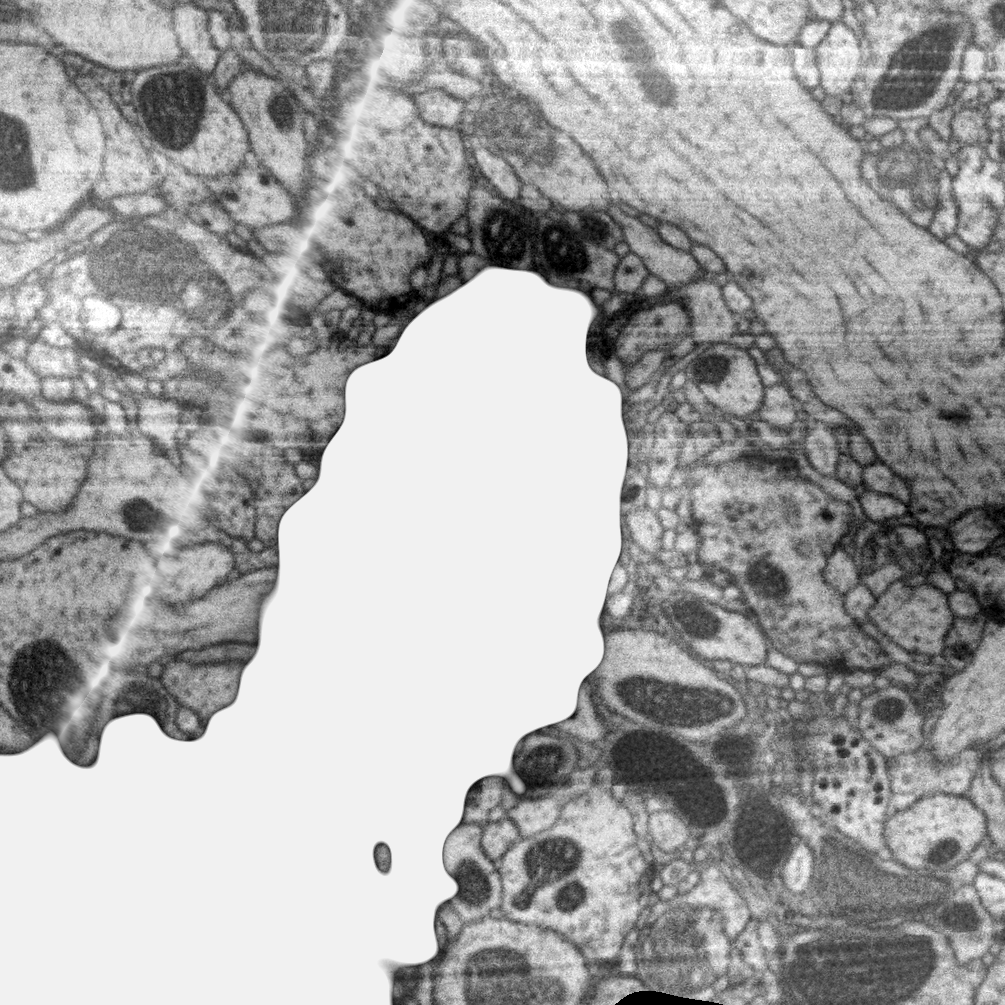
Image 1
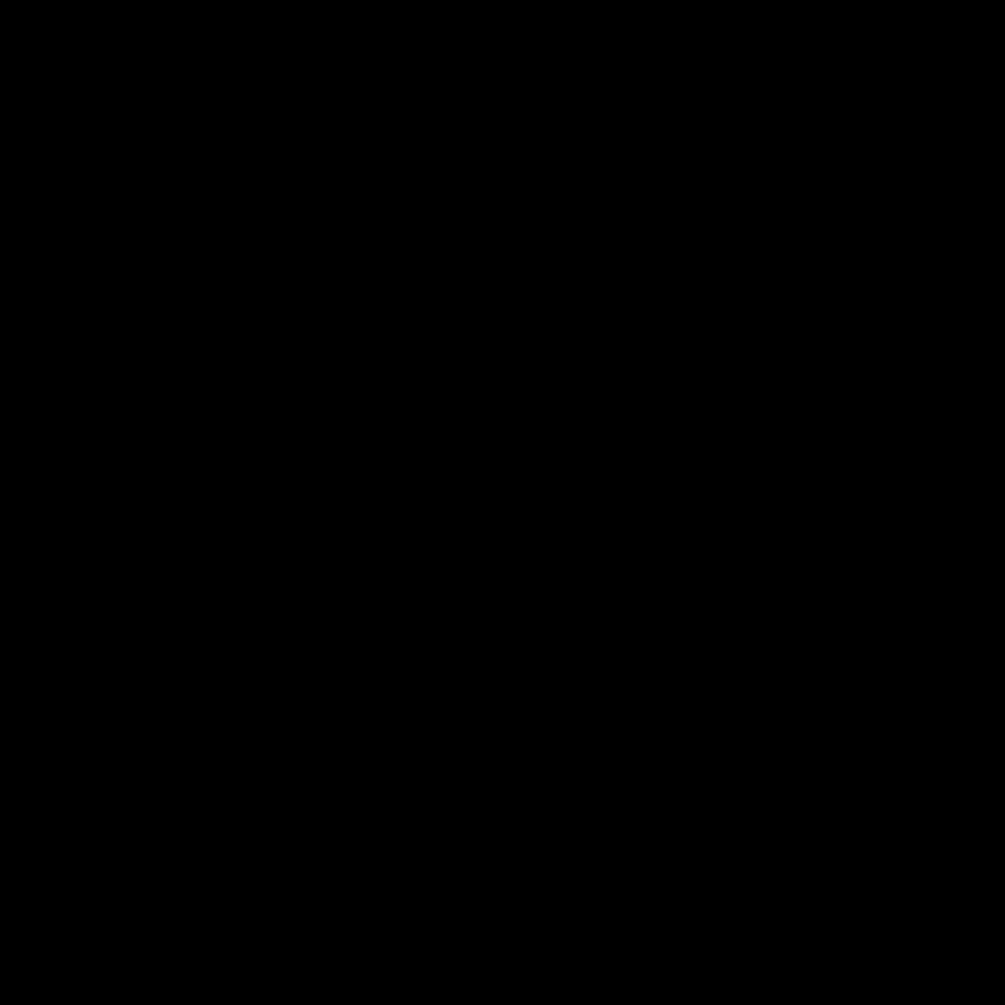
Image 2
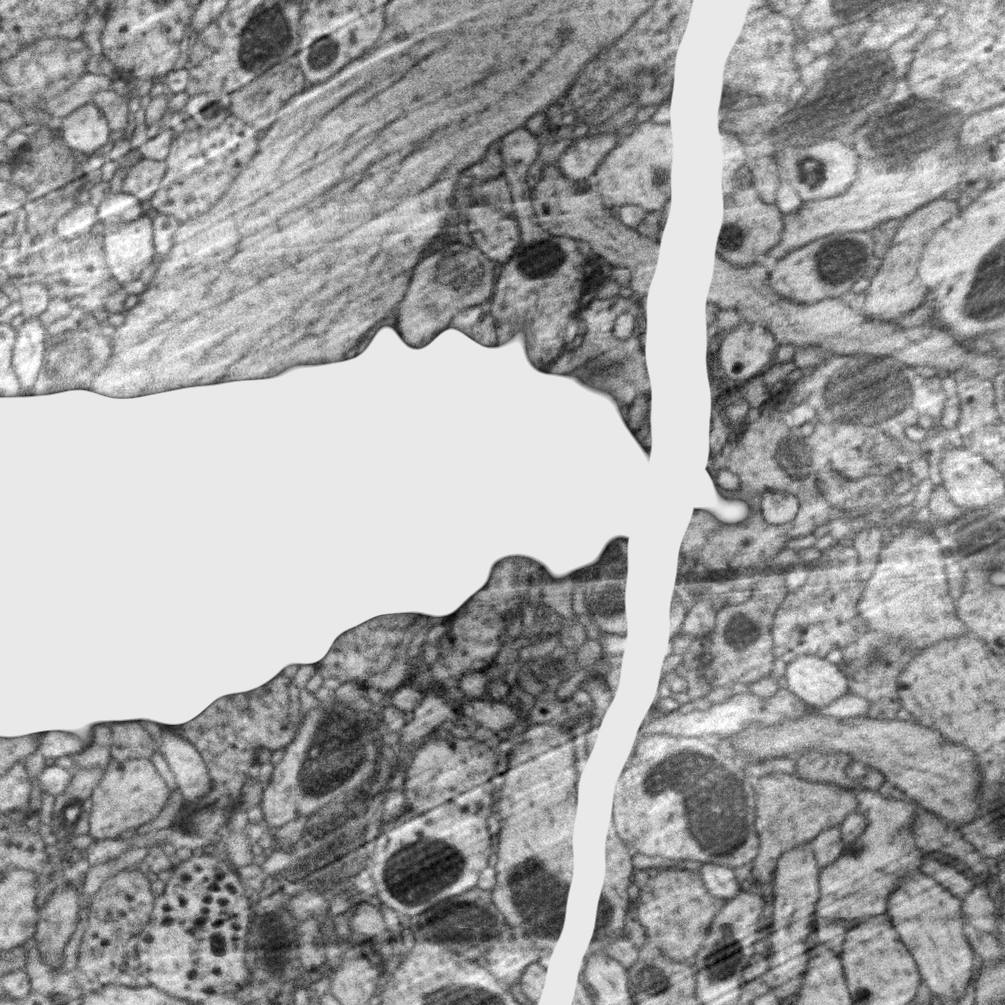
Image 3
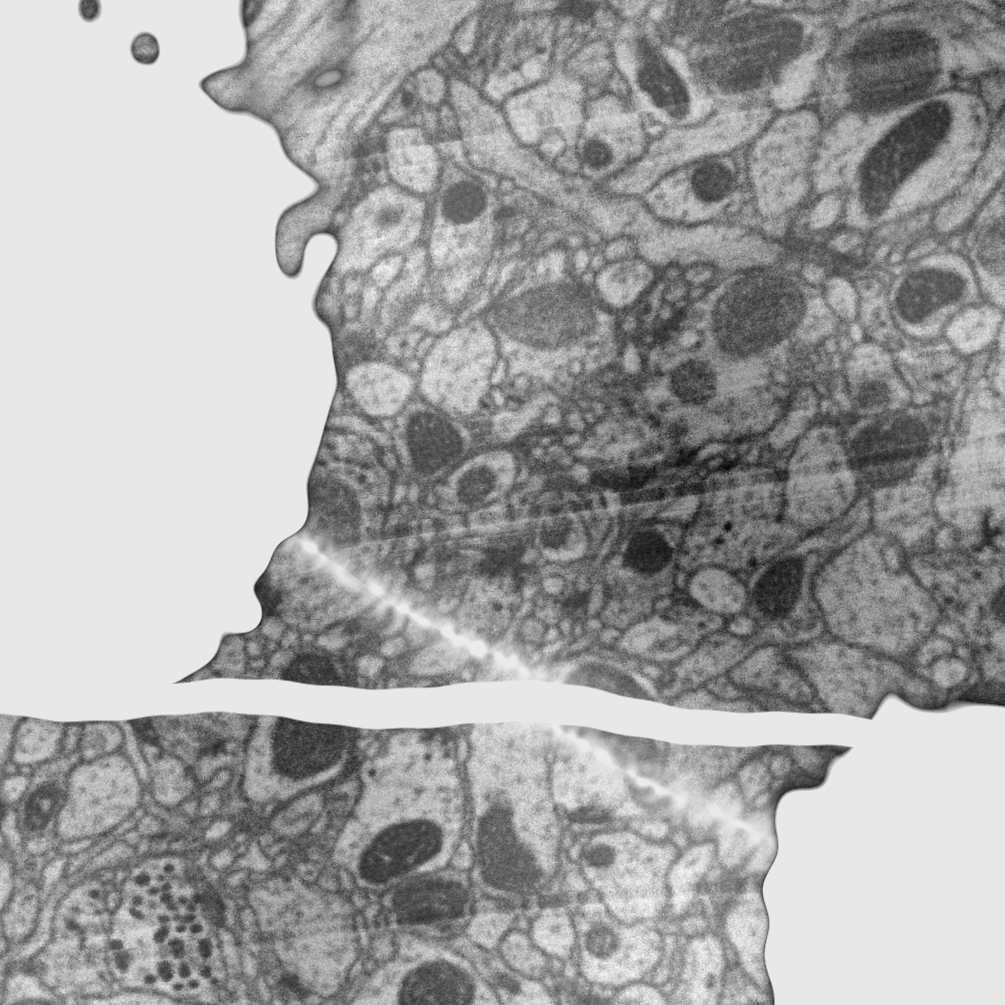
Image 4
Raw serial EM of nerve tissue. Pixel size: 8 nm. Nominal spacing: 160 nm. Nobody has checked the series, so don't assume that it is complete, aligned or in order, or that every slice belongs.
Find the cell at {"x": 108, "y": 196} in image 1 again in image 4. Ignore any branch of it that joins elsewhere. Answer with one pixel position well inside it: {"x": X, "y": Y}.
{"x": 778, "y": 165}

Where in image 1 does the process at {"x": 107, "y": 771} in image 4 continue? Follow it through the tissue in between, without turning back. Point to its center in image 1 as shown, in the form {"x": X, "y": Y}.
{"x": 917, "y": 617}

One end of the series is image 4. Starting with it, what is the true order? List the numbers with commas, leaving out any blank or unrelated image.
4, 3, 1

